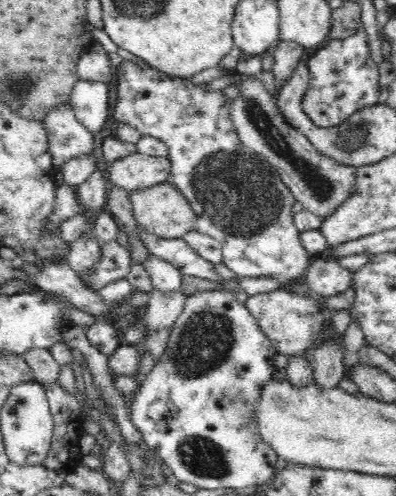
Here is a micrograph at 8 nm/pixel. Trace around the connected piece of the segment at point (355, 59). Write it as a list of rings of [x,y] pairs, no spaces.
[[[361,28],[357,34],[344,39],[329,38],[323,46],[307,55],[306,61],[310,70],[310,79],[302,108],[317,127],[336,129],[358,110],[380,104],[379,69],[377,69],[378,64],[371,58],[370,52],[367,34],[365,29]]]

